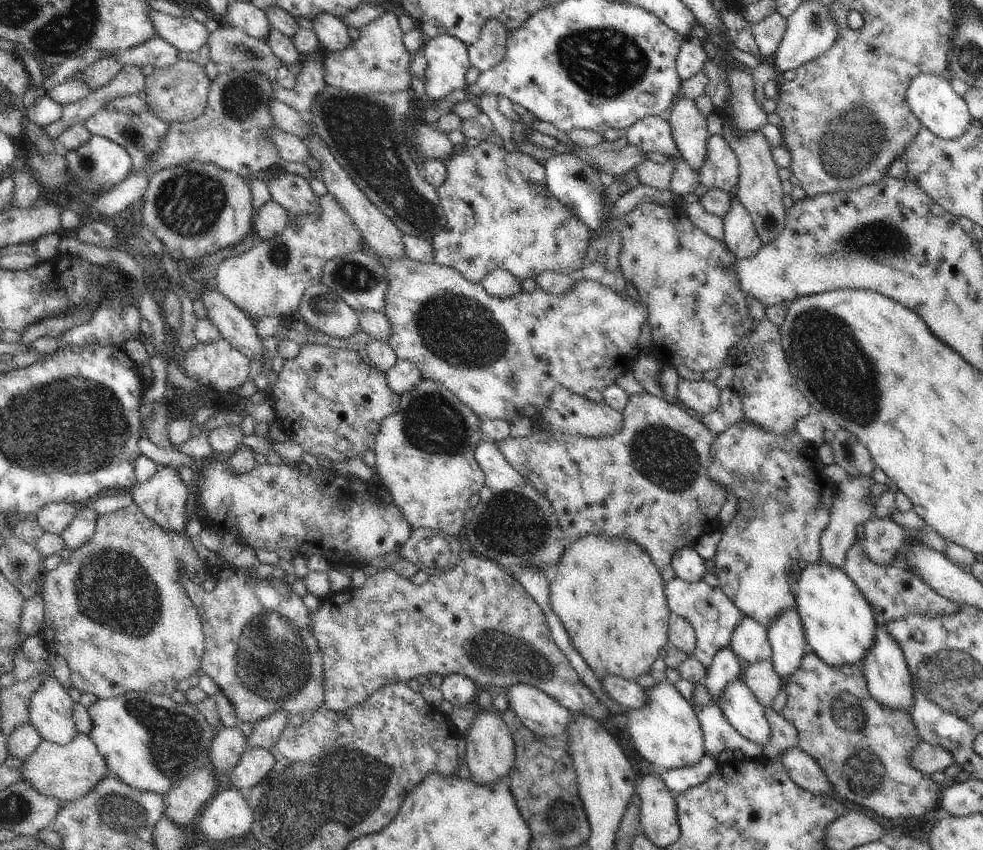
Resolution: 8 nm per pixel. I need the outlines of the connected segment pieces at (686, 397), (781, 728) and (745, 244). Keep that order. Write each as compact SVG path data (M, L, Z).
M682 379L678 383L675 398L685 404L689 412L703 416L719 407L720 390L714 382Z
M765 707L765 715L769 722L771 735L769 742L763 748L764 757L770 761L778 761L782 751L790 747L798 747L798 733L796 727L781 714L776 713L772 707Z
M739 184L730 192L731 205L723 216L724 240L737 259L751 259L763 247L752 217L737 197Z

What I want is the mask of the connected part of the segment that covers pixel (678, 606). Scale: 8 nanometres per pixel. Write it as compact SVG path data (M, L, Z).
M675 577L665 585L665 593L668 599L669 610L678 616L686 617L695 628L696 642L693 655L704 665L707 672L714 655L721 648L729 647L732 633L744 616L743 612L726 596L725 591L719 586L712 587L704 581L689 583L681 578Z

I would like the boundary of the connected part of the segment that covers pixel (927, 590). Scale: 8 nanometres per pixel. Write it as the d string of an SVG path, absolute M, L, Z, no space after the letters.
M855 542L848 549L845 563L841 569L854 581L858 590L870 604L878 625L885 626L908 615L922 615L924 618L933 619L951 617L961 611L960 603L940 596L925 582L922 582L921 578L907 571L904 566L893 563L890 567L883 567L876 564L869 558L863 545L859 546Z

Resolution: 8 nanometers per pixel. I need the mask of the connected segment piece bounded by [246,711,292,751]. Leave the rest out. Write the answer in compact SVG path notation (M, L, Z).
M278 711L267 719L259 720L246 742L246 748L256 747L268 751L278 742L291 717L286 711Z

